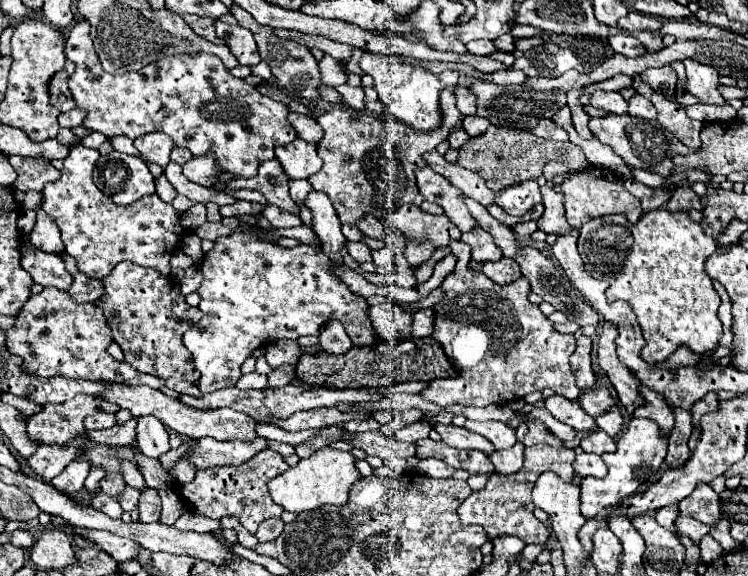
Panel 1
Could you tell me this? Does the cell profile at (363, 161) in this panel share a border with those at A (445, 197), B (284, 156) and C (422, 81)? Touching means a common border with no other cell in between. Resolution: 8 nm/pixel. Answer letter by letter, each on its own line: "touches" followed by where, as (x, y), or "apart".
A: touches (416, 181)
B: touches (321, 161)
C: touches (434, 127)

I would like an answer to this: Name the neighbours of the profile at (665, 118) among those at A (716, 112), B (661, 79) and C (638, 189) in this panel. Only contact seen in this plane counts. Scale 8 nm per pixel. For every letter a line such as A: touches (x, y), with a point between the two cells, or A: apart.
A: touches (692, 117)
B: touches (653, 89)
C: apart

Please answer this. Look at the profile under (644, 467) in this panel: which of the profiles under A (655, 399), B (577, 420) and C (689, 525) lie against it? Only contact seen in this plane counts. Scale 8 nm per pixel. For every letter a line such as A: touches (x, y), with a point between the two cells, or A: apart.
A: touches (654, 420)
B: apart
C: apart

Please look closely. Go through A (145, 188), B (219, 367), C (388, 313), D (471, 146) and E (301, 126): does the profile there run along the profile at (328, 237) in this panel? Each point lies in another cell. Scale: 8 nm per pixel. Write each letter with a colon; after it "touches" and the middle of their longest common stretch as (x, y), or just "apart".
A: apart
B: touches (326, 255)
C: apart
D: apart
E: apart

